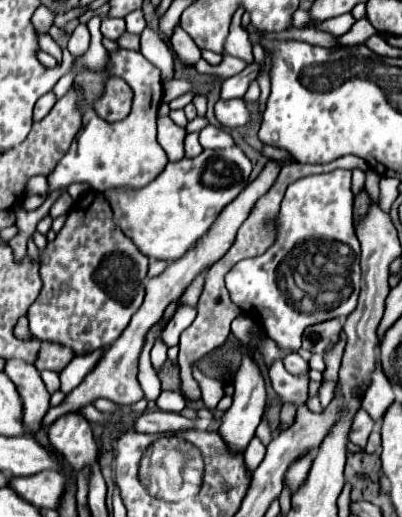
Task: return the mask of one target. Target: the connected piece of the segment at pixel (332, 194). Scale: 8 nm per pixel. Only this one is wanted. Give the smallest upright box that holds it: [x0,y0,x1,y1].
[225,169,359,351]

